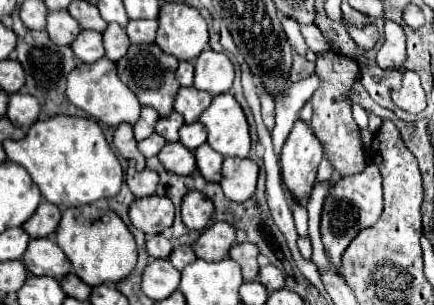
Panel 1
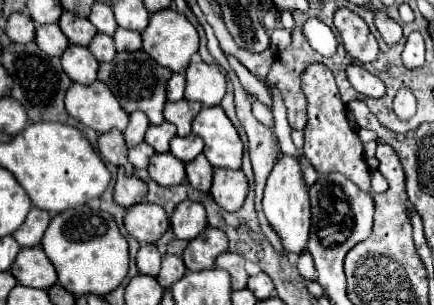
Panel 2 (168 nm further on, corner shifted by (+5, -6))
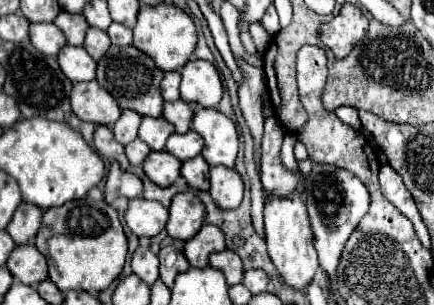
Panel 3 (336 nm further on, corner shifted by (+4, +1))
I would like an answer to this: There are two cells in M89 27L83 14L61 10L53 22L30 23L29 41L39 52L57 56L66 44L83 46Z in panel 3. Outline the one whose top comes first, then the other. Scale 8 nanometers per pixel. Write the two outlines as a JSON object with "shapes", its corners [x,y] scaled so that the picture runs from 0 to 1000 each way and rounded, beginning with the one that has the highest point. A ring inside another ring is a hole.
{"shapes":[[[[141,33],[122,72],[147,105],[154,144],[191,151],[198,108],[207,89],[191,46],[166,46]]],[[[124,72],[69,75],[67,134],[90,170],[118,184],[131,184],[154,144],[147,105]]]]}

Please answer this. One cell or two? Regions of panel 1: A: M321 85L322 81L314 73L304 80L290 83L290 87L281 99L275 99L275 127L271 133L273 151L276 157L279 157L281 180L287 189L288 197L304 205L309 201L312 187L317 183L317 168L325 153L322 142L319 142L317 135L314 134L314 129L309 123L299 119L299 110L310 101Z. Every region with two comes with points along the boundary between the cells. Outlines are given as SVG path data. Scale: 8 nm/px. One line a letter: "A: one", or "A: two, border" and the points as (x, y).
A: two, border (298, 119), (290, 127), (289, 133), (285, 137), (278, 154), (279, 156)

